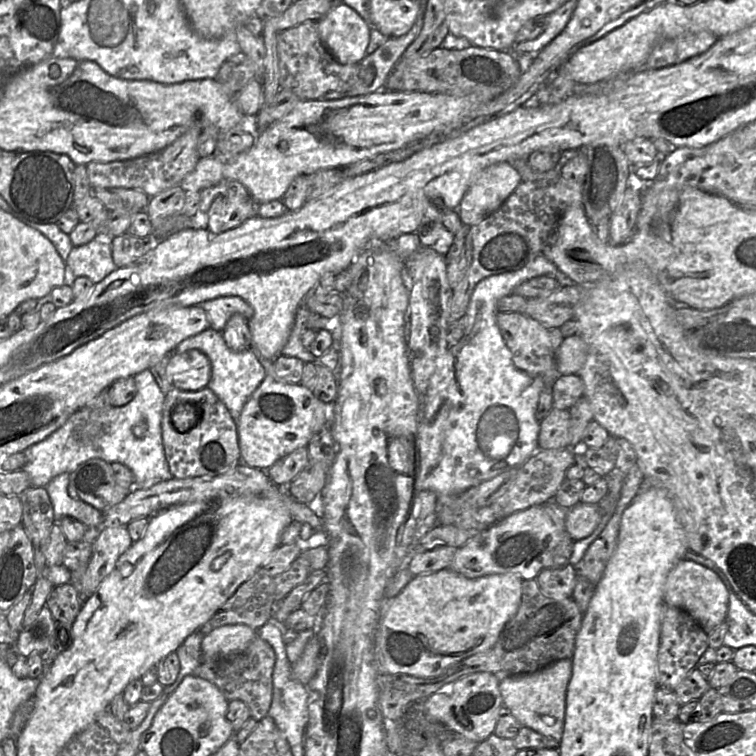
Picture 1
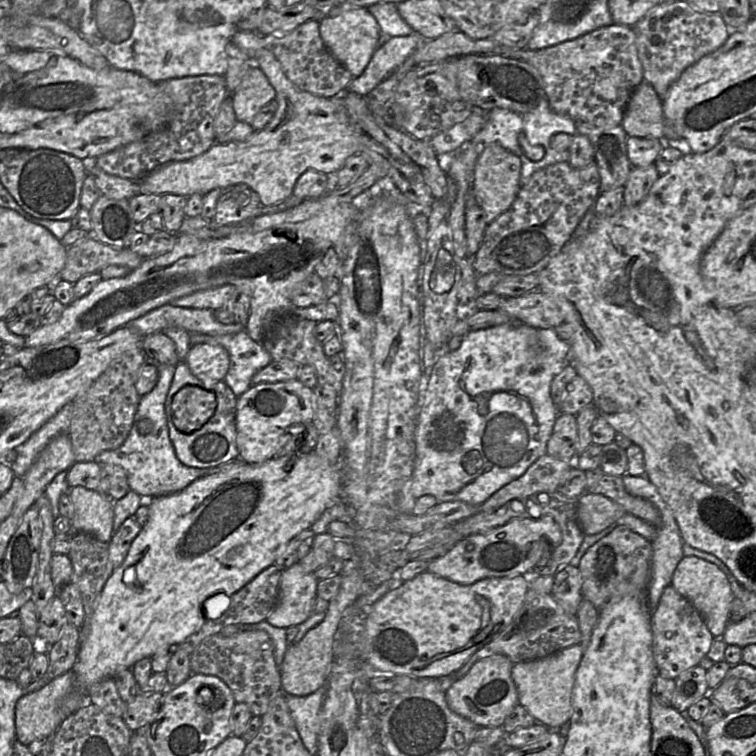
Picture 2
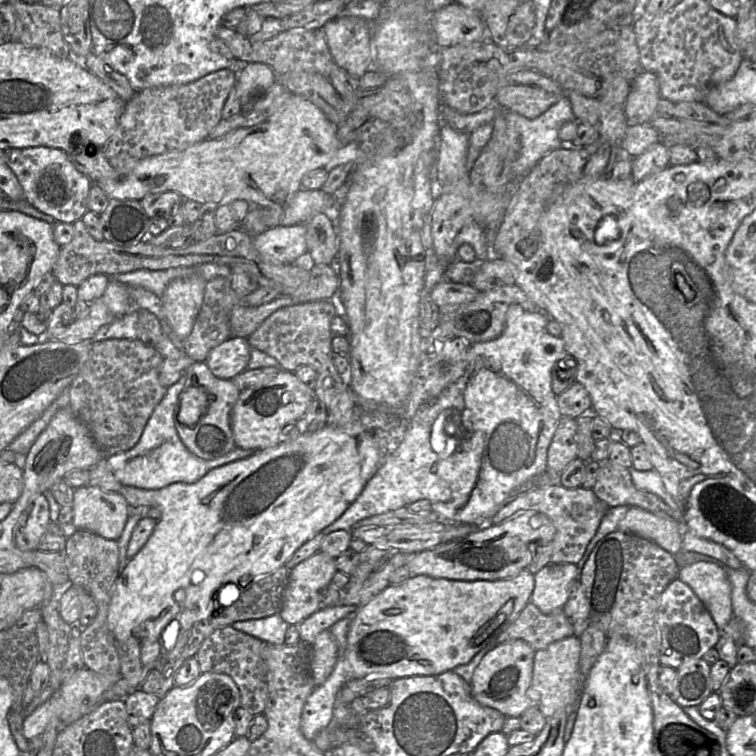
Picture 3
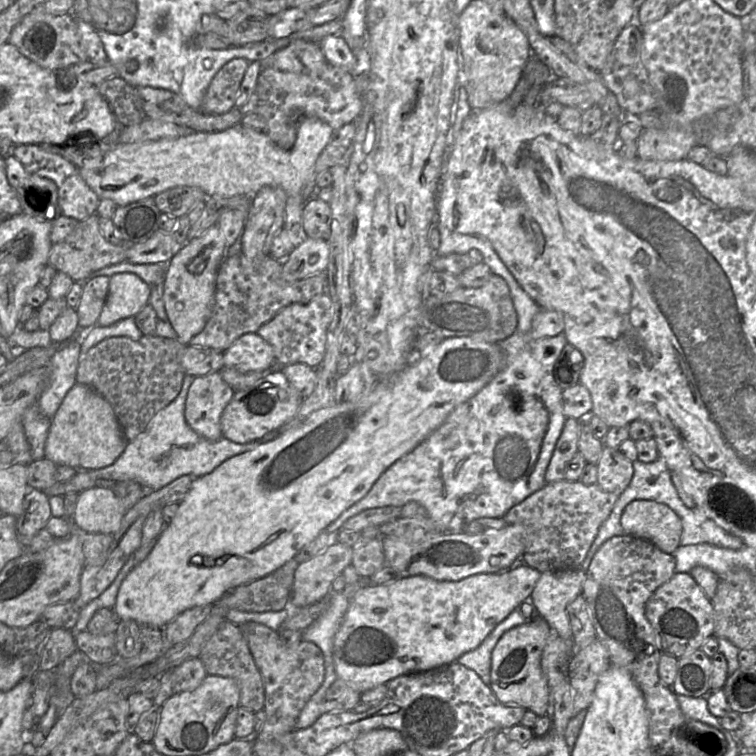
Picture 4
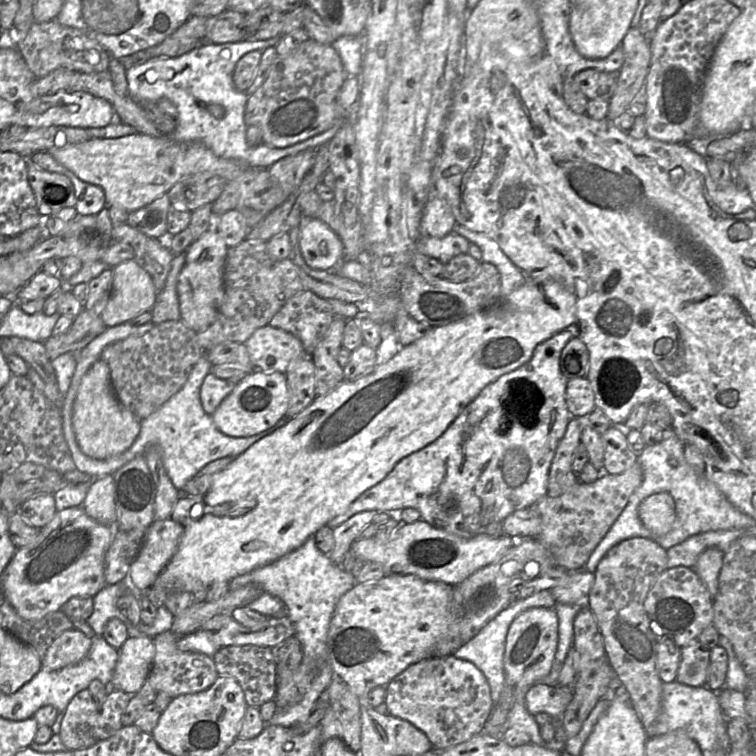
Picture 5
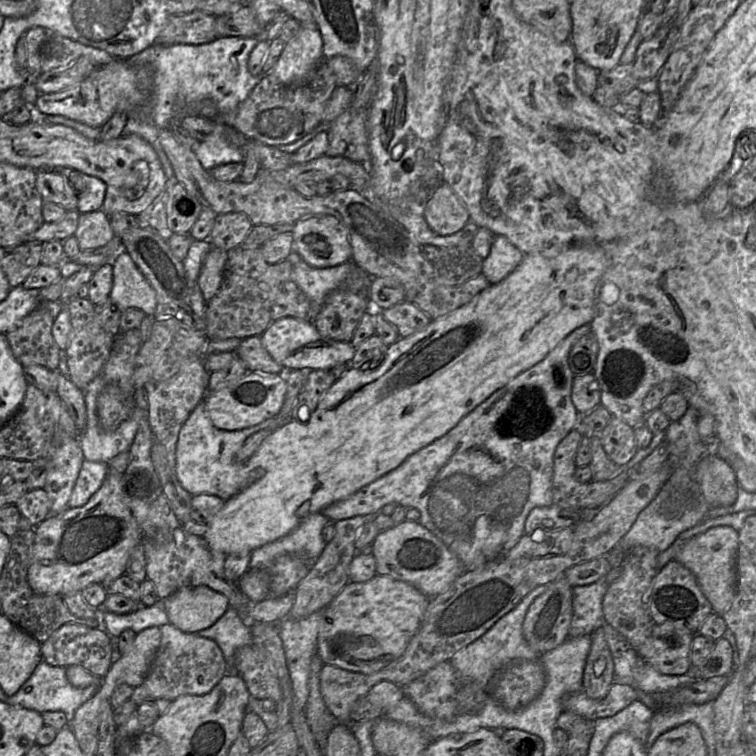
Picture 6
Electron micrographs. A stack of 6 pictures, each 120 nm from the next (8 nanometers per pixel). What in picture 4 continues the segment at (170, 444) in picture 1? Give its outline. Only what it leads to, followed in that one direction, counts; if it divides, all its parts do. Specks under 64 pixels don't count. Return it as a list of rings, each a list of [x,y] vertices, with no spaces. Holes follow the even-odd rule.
[[[219,372],[195,377],[185,402],[187,424],[207,440],[220,440],[223,437],[221,415],[234,394]]]

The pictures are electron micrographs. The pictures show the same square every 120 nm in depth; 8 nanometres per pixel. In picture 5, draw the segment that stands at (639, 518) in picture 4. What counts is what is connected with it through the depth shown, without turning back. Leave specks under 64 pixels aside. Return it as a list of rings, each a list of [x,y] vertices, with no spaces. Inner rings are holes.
[[[666,492],[650,495],[640,503],[638,516],[654,535],[665,535],[676,519],[674,499]]]

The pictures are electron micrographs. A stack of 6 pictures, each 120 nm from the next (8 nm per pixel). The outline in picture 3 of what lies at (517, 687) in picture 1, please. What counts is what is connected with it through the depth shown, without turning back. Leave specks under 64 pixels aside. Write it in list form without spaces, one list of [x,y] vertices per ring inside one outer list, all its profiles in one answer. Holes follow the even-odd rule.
[[[570,636],[535,652],[532,672],[532,688],[539,695],[537,708],[546,717],[553,716],[559,709],[576,707],[581,694],[579,670],[581,644],[576,636]]]

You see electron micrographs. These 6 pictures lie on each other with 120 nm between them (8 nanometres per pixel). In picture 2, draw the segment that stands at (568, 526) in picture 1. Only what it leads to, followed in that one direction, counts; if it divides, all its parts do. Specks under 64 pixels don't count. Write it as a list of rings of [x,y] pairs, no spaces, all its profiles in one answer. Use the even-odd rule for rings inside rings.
[[[583,493],[577,499],[576,518],[585,535],[596,534],[619,521],[626,511],[609,498]]]

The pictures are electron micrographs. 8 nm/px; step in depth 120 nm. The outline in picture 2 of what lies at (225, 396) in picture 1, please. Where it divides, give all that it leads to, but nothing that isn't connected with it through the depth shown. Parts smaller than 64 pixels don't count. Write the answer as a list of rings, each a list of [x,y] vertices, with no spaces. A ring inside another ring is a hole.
[[[246,331],[219,336],[191,333],[189,339],[191,346],[220,345],[227,350],[230,365],[223,381],[238,398],[252,386],[252,377],[273,361],[262,344],[254,341]]]

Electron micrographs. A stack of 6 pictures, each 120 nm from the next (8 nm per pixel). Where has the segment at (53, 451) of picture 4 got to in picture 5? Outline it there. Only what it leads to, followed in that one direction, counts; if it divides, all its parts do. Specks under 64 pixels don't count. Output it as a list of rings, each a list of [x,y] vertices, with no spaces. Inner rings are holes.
[[[96,361],[82,378],[73,406],[72,426],[80,450],[88,457],[106,460],[126,450],[140,432],[141,420],[116,398],[108,365]]]

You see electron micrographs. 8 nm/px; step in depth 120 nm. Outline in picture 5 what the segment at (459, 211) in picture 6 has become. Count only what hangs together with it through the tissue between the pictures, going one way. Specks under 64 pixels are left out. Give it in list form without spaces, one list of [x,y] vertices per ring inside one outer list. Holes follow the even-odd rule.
[[[433,194],[424,208],[421,233],[440,238],[452,232],[456,225],[451,208],[443,199]]]

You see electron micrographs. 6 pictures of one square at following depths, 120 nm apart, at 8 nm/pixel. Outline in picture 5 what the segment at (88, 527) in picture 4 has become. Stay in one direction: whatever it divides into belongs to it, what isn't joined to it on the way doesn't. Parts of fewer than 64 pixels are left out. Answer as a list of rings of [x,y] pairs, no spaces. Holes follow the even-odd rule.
[[[114,477],[95,478],[89,487],[82,508],[95,521],[115,526],[118,521],[114,500]]]

